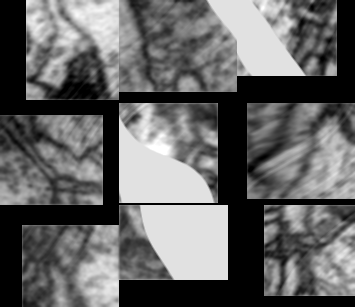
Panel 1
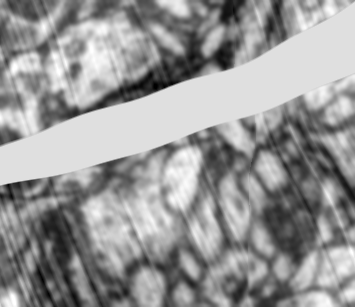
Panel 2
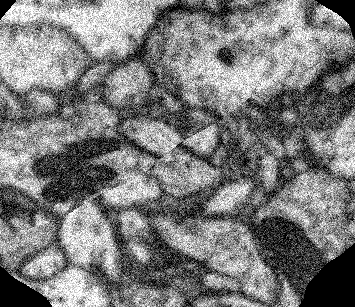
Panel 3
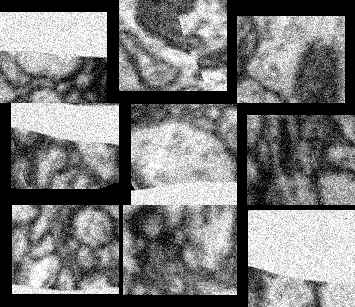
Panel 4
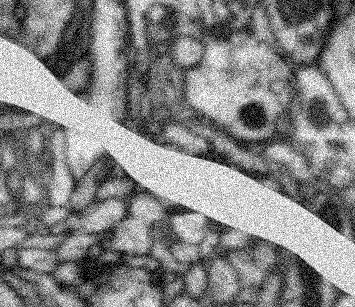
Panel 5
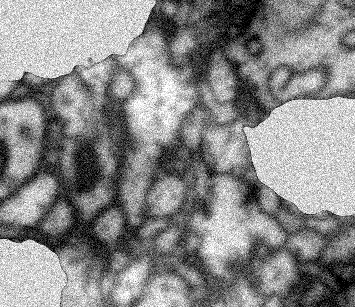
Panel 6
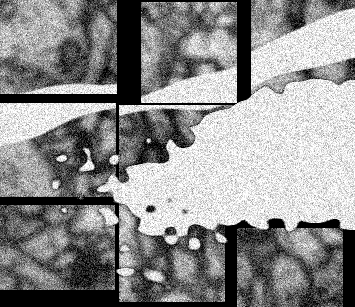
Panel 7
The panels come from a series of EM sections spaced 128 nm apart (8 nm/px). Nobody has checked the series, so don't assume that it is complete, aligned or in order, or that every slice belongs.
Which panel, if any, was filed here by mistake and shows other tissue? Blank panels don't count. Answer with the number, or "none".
1

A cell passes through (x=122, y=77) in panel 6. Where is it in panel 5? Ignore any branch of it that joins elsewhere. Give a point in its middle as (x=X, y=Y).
(x=186, y=50)

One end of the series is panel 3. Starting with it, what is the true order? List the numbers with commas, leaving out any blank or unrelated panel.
3, 2, 5, 7, 6, 4

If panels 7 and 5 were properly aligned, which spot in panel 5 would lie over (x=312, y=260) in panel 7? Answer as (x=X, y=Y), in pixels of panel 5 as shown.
(x=352, y=191)

